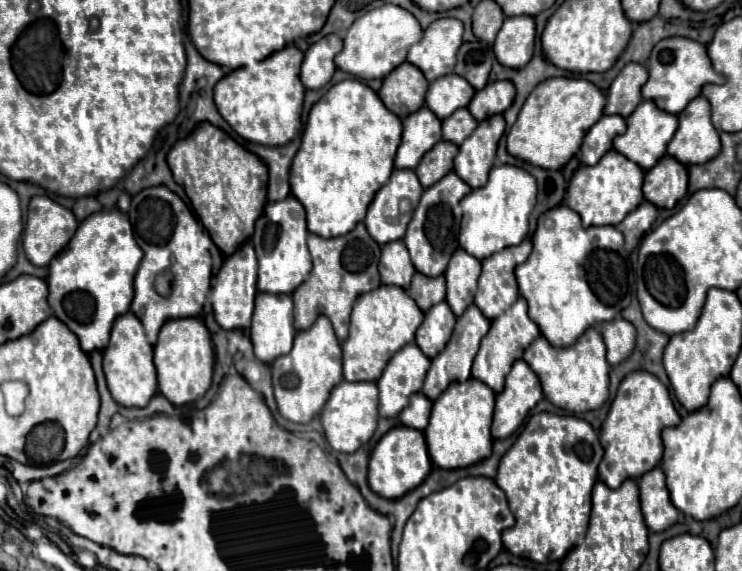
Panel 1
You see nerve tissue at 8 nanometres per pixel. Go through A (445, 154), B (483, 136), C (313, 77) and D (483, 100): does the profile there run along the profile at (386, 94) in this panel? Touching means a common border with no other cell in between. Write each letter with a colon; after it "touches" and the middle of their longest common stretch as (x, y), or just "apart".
A: apart
B: apart
C: apart
D: apart

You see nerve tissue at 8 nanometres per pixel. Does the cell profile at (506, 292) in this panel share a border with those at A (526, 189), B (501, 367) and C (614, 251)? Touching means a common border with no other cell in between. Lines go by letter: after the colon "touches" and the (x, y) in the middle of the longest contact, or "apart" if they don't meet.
A: touches (505, 248)
B: touches (505, 310)
C: touches (524, 261)

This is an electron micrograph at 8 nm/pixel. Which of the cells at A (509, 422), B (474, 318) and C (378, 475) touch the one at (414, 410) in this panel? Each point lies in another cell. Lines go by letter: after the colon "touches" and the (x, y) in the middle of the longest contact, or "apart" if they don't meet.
A: apart
B: touches (426, 395)
C: touches (411, 427)

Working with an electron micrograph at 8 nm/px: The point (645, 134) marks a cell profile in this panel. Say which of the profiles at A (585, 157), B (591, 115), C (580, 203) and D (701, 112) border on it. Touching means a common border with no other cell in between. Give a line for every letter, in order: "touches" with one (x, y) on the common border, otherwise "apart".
A: touches (620, 133)
B: apart
C: touches (629, 159)
D: touches (673, 134)

